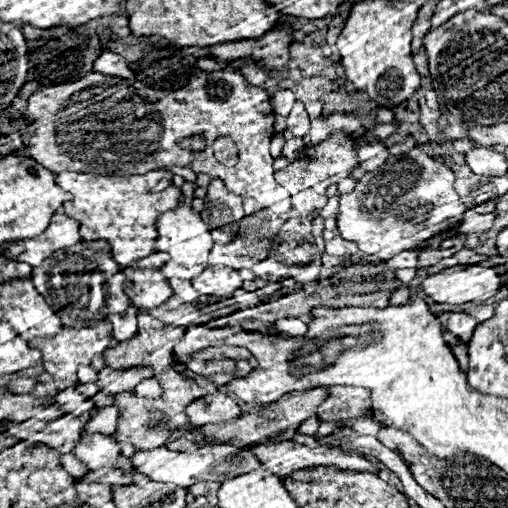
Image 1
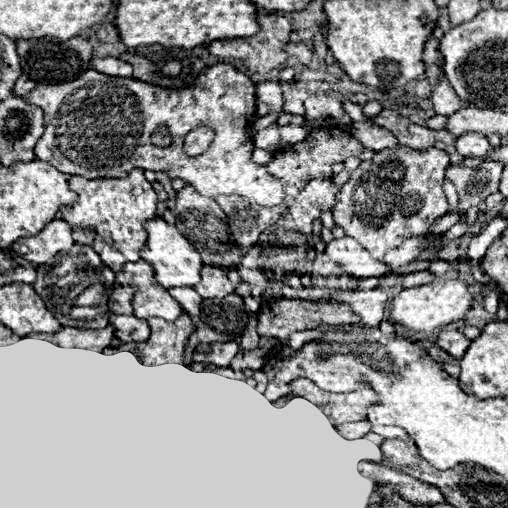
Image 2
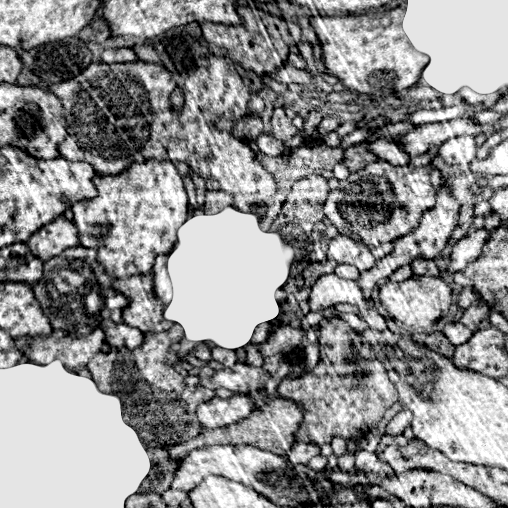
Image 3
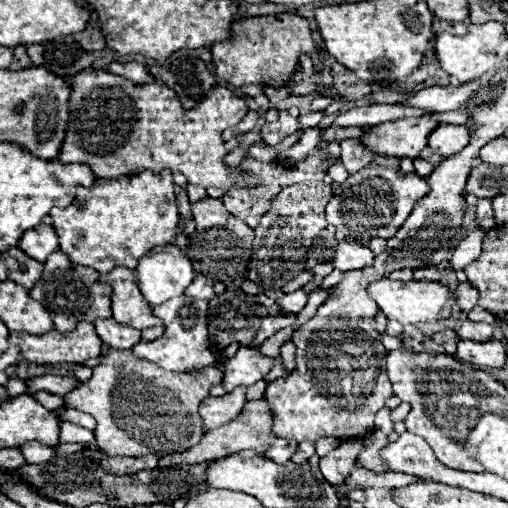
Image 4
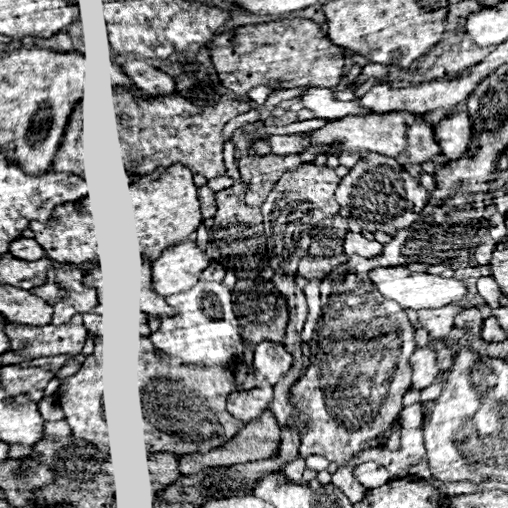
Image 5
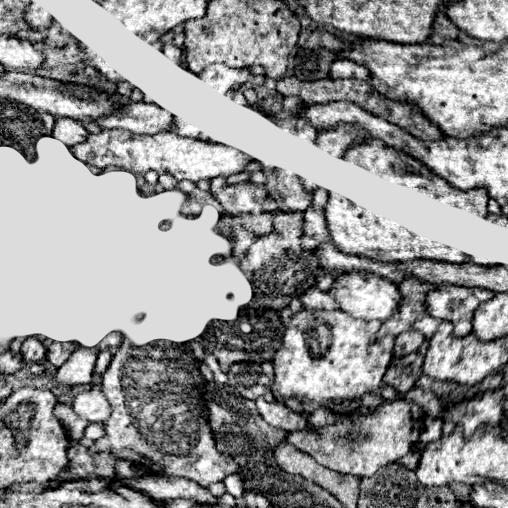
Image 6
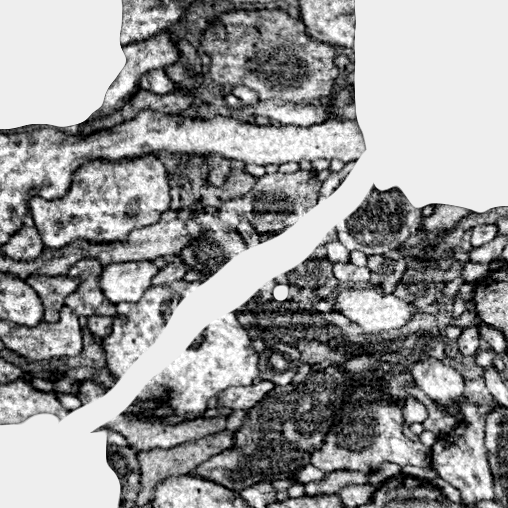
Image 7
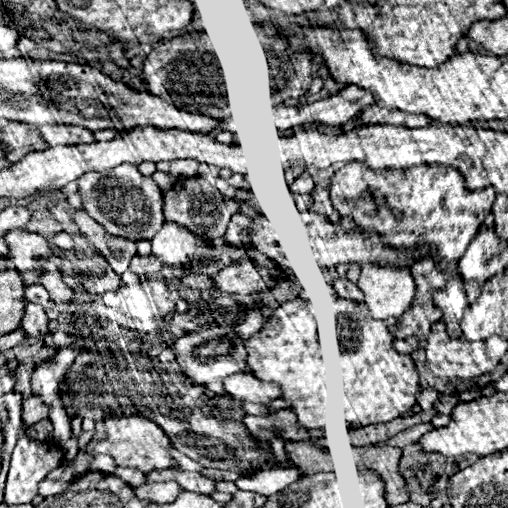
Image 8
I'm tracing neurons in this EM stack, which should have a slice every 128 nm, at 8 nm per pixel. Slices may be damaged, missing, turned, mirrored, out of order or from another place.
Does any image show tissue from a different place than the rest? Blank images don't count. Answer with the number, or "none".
none

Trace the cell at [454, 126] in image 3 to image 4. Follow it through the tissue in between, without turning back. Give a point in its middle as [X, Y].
[407, 138]

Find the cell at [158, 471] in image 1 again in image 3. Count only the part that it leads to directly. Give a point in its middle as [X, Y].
[283, 483]

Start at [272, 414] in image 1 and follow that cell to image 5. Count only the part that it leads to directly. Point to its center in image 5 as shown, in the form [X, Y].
[260, 441]

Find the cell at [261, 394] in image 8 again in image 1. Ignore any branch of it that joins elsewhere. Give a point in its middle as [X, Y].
[210, 411]

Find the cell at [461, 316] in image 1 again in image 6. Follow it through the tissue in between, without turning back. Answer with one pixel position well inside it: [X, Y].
[7, 364]

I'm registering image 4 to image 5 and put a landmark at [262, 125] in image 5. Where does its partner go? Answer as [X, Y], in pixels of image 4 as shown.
[253, 133]

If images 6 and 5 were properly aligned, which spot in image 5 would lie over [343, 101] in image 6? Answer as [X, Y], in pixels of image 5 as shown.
[179, 122]

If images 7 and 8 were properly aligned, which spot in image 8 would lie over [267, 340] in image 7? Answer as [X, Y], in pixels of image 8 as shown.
[240, 336]

